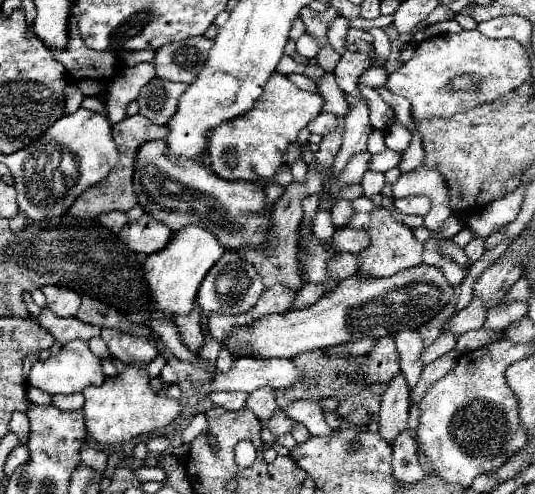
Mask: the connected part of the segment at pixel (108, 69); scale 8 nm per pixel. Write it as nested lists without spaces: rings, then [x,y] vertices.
[[[73,17],[69,21],[69,45],[63,51],[53,51],[53,57],[67,69],[73,81],[81,81],[85,77],[109,81],[117,71],[117,55],[111,51],[89,49],[79,37]]]

